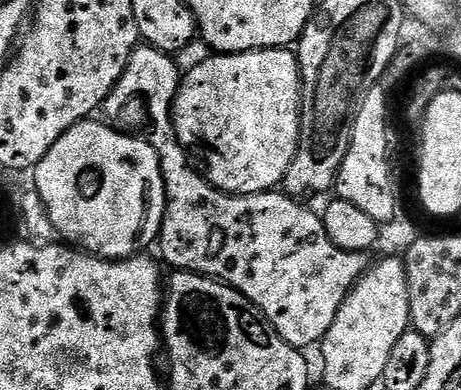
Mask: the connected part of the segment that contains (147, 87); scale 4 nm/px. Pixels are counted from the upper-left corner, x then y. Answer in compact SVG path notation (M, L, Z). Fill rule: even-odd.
M138 45L131 53L123 77L119 77L103 104L104 118L112 126L126 133L140 133L157 150L165 178L165 216L159 236L160 258L165 258L170 268L191 271L195 275L208 275L226 287L234 287L261 310L279 337L283 337L283 341L298 349L316 348L331 329L337 310L348 297L349 290L369 270L370 256L364 251L339 249L339 245L327 237L322 216L304 207L301 204L304 202L288 193L274 189L254 195L227 195L211 186L209 180L191 162L190 152L177 142L177 131L173 127L173 102L182 78L183 72L172 54L148 45Z

